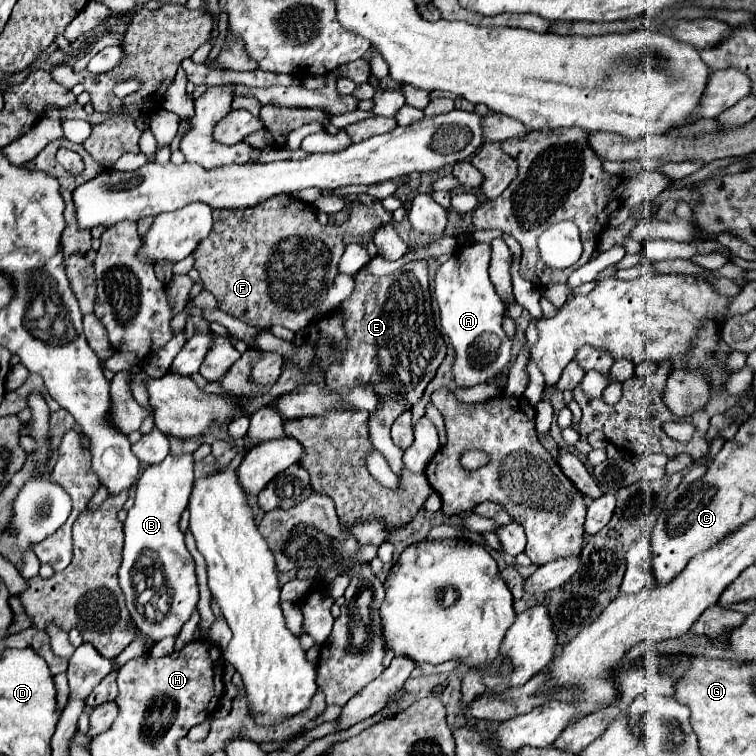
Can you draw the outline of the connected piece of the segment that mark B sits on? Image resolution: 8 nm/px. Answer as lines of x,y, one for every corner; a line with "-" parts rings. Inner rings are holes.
190,453
168,455
162,463
144,469
136,481
134,507
124,521
124,551
118,569
118,585
136,627
152,641
176,637
182,623
198,605
198,583
194,559
186,549
184,533
178,529
182,511
194,487
194,459

